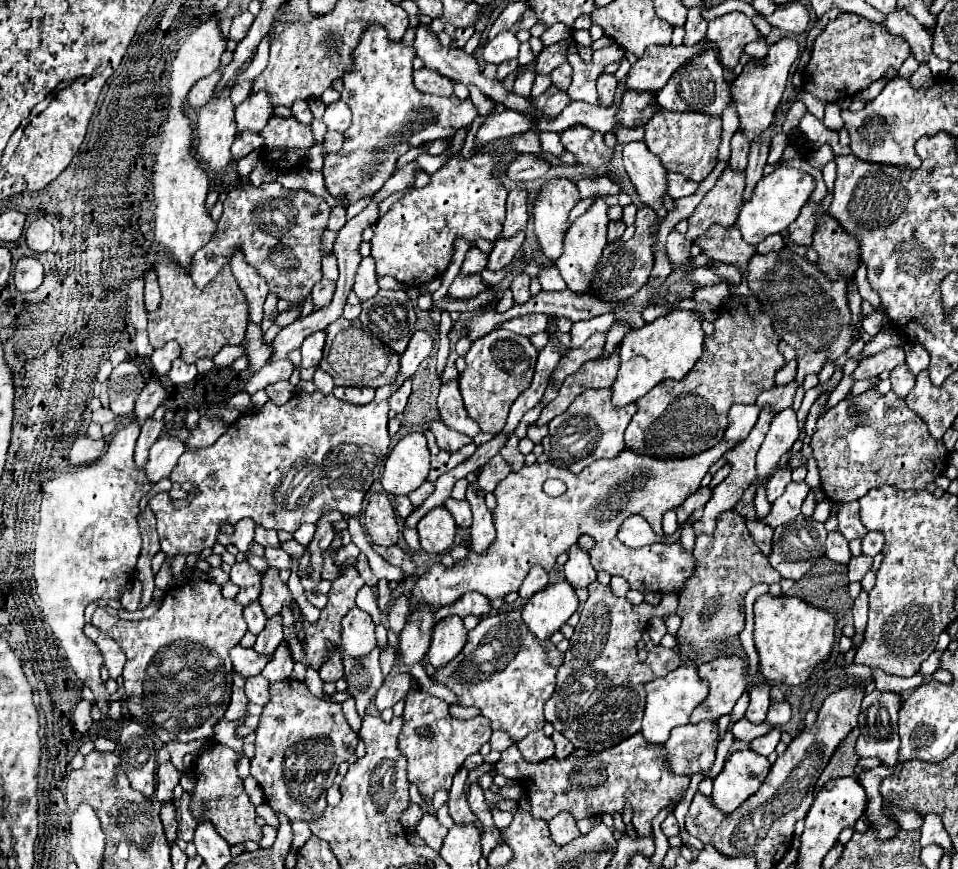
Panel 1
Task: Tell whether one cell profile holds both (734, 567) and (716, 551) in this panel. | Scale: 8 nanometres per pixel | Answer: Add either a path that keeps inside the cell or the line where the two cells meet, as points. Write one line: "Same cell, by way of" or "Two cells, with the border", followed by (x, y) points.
Same cell, by way of (714, 562)

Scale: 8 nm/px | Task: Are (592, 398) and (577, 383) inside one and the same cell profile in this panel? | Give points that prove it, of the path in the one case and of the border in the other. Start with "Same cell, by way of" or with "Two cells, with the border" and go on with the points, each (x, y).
Two cells, with the border (548, 426), (557, 415), (562, 415), (583, 391), (587, 389), (612, 388)

